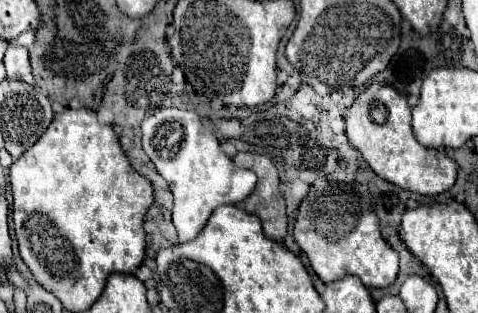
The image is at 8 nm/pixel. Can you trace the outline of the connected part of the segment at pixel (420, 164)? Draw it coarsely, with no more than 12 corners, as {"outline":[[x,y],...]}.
{"outline":[[372,83],[344,119],[378,177],[440,195],[458,165],[414,139],[406,95]]}

